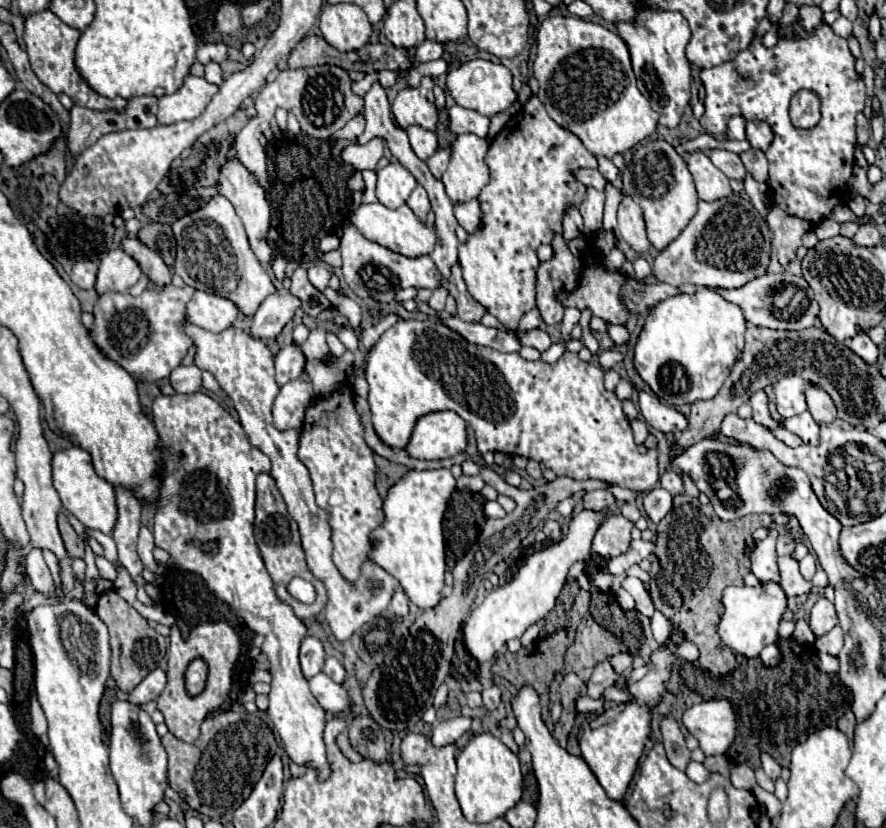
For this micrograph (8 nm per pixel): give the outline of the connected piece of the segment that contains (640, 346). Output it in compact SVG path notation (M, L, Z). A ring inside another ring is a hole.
M700 287L694 293L664 299L648 313L636 341L634 367L658 399L672 407L712 399L742 353L744 331L742 309L712 289Z

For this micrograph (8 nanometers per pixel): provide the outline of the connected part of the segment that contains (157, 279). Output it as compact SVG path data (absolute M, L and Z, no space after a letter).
M126 237L122 241L122 249L140 265L142 273L156 285L166 287L172 283L172 271L166 267L162 257L156 251L150 251L146 245L138 243L136 237Z

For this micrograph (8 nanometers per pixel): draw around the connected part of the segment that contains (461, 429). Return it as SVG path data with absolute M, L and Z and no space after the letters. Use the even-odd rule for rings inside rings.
M454 411L422 415L410 435L406 451L414 459L446 459L466 449L466 421Z

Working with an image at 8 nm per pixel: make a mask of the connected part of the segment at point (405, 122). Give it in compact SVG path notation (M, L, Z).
M422 77L418 87L404 87L398 91L392 103L392 113L402 129L406 129L410 123L420 125L428 131L436 129L438 111L434 107L432 89L434 89L432 79Z

